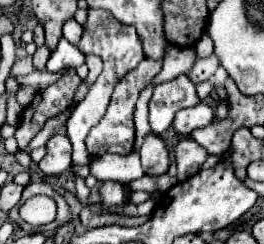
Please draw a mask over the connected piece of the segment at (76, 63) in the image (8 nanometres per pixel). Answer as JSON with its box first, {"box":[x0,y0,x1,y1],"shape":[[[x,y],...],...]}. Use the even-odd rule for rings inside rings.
{"box":[47,38,85,72],"shape":[[[65,38],[59,40],[59,46],[53,50],[49,62],[47,62],[47,70],[49,72],[59,72],[65,68],[79,68],[81,64],[85,64],[85,56]]]}

